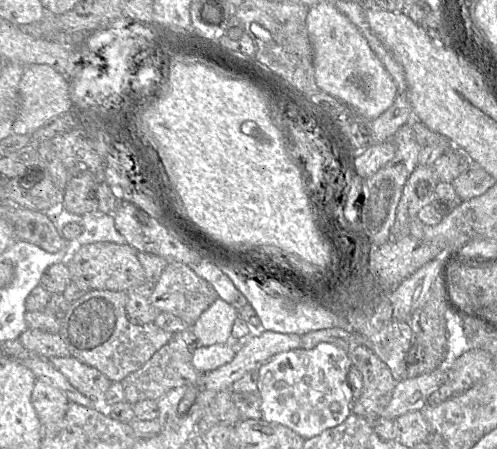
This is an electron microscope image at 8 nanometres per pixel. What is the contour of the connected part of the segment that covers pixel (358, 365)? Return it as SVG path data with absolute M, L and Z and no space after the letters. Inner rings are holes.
M364 345L345 349L353 367L361 374L362 390L352 406L352 414L367 420L381 417L397 385L389 367Z

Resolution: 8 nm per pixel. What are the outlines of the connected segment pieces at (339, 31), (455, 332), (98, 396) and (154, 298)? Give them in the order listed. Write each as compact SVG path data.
M320 2L308 9L307 31L312 46L315 81L320 89L375 119L397 96L396 83L371 50L358 28L333 3Z
M450 307L444 314L447 330L446 358L436 370L447 370L465 352L472 350L472 341L463 332L462 316L453 312Z
M74 357L46 358L80 393L101 403L112 382L99 370Z
M169 262L154 286L150 302L160 312L171 313L192 327L199 316L218 297L214 287L208 281L198 276L188 265L181 262Z

